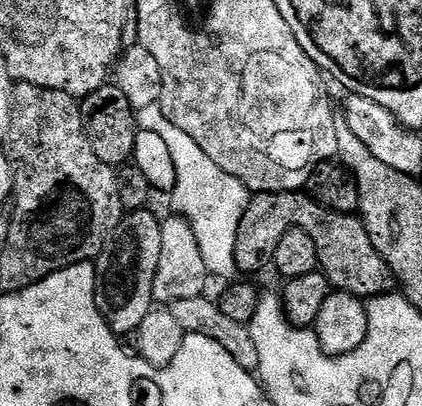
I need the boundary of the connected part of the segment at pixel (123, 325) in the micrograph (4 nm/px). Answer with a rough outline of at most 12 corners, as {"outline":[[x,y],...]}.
{"outline":[[128,211],[95,264],[95,300],[117,337],[153,309],[160,216]]}

